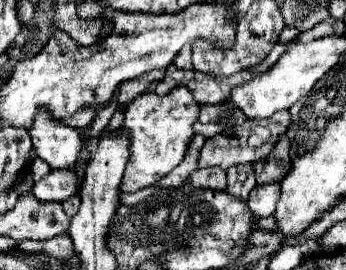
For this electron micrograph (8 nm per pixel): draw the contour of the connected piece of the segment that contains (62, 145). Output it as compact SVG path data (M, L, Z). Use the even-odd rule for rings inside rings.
M45 109L37 111L29 129L29 137L33 141L35 153L53 169L71 167L79 157L79 131L69 125L63 125L59 119L53 119L53 115Z

